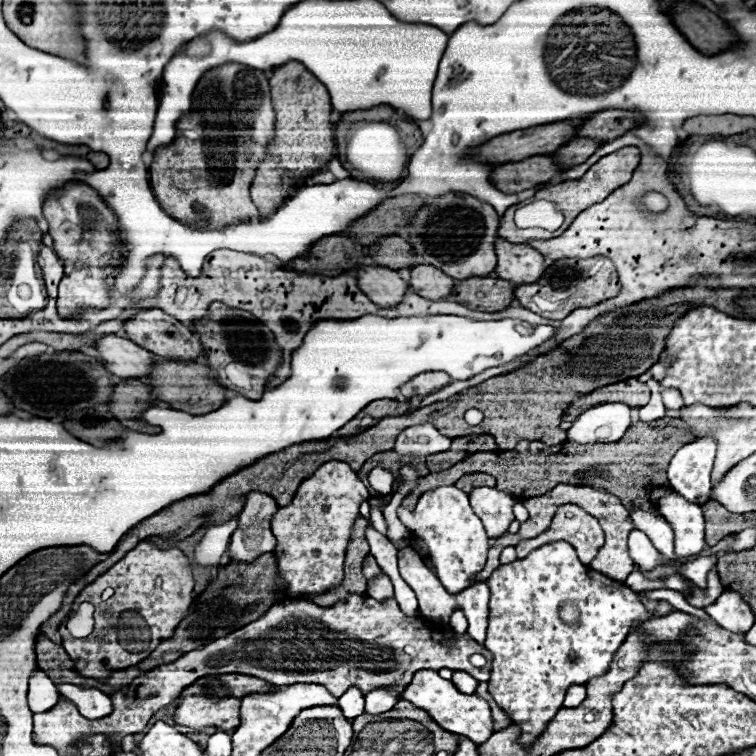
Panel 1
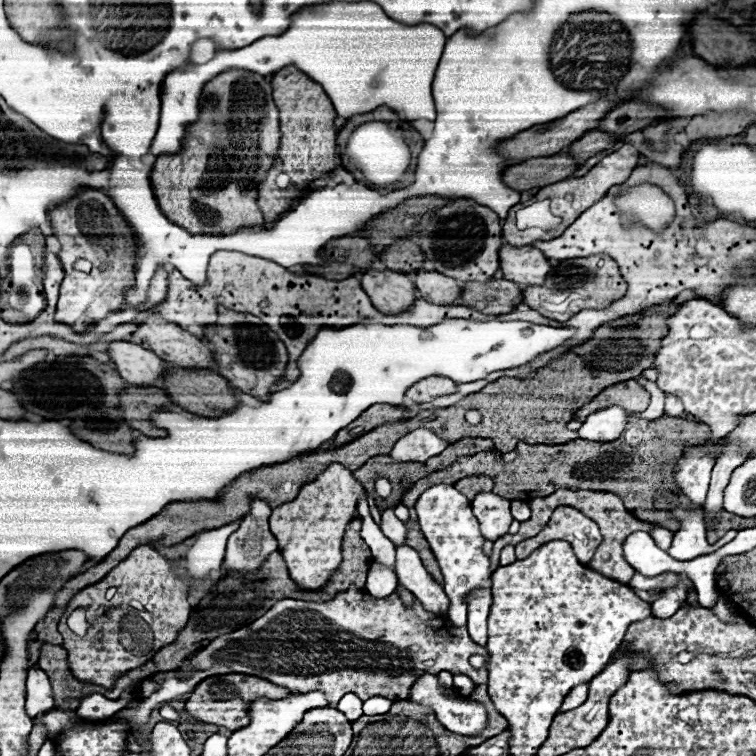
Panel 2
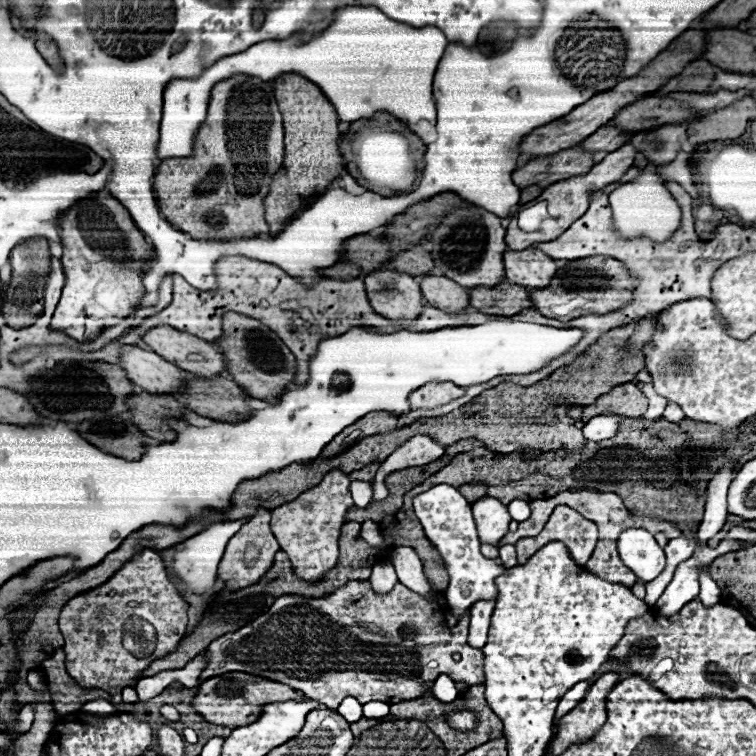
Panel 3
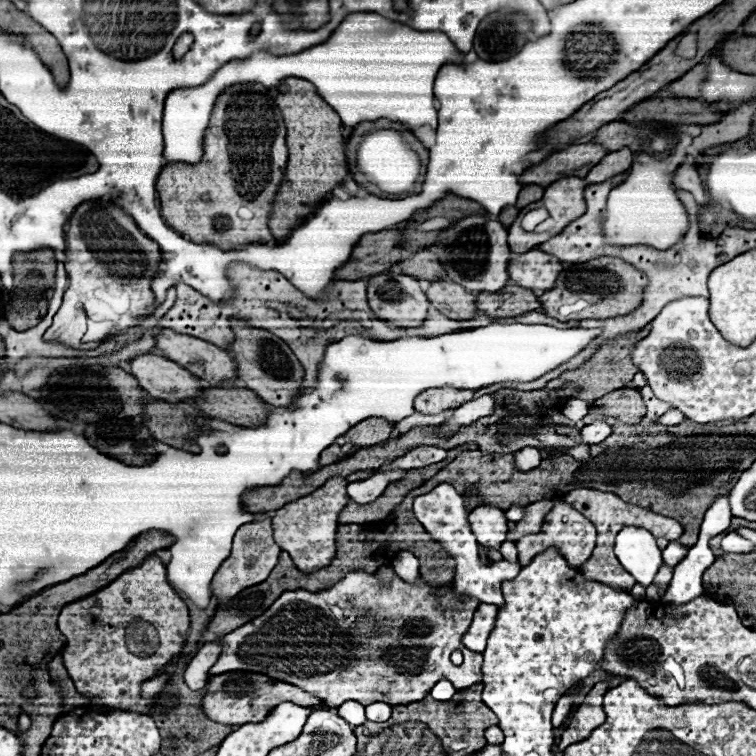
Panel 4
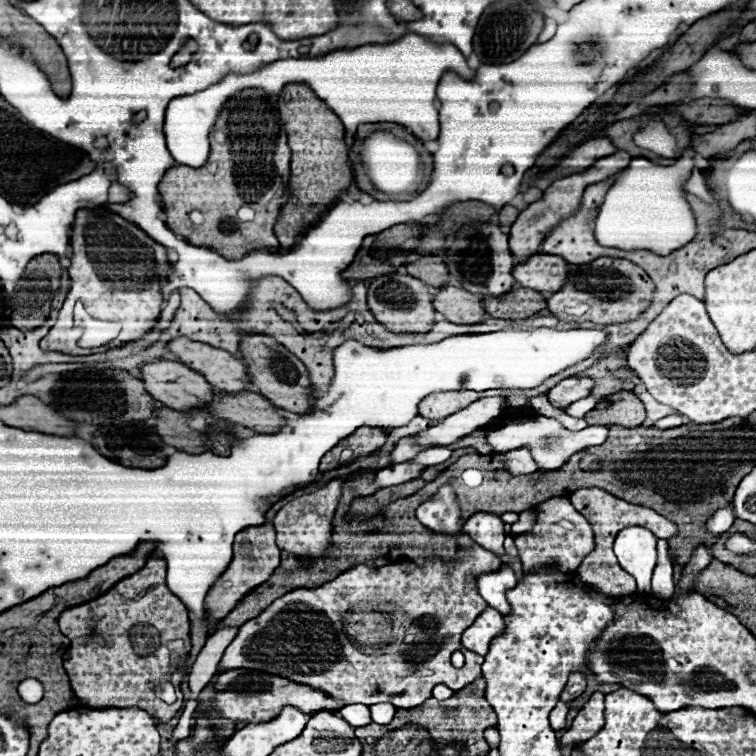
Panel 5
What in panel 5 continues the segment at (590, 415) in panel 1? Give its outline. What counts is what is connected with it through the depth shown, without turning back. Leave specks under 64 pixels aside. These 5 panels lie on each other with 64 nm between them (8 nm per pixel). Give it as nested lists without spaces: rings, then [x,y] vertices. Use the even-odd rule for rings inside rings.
[[[534,416],[528,418],[526,422],[506,422],[494,430],[488,430],[488,444],[494,448],[494,452],[510,452],[516,448],[530,448],[534,454],[534,460],[538,462],[540,470],[548,470],[548,464],[560,466],[560,460],[570,458],[578,450],[590,448],[590,446],[600,446],[608,436],[606,426],[586,426],[580,432],[570,432],[560,426],[560,422],[546,418],[546,416]]]

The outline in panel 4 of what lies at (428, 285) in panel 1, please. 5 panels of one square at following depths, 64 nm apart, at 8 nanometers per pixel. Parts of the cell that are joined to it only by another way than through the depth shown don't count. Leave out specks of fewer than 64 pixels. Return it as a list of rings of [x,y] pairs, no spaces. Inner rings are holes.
[[[436,280],[430,282],[426,296],[430,304],[446,314],[452,320],[470,320],[476,314],[476,296],[466,292],[462,286],[448,282],[448,280]]]

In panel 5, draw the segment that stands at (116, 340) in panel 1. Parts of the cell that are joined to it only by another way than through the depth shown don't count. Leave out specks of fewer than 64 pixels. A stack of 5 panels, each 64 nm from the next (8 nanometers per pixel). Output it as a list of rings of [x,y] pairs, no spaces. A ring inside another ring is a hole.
[[[156,360],[150,364],[140,366],[142,382],[146,386],[146,392],[150,392],[158,402],[162,402],[168,408],[174,410],[190,410],[190,408],[204,408],[214,398],[214,388],[204,380],[202,374],[190,370],[188,366],[174,362],[174,360]]]

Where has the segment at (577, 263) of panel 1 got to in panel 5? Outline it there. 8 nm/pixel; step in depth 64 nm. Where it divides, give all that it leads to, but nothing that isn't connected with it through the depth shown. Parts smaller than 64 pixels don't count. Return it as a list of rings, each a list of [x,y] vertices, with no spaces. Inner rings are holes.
[[[602,256],[588,264],[572,264],[564,286],[558,292],[550,294],[546,298],[546,304],[548,304],[548,310],[564,322],[590,320],[598,324],[616,324],[616,322],[638,318],[638,314],[646,310],[646,306],[650,304],[652,292],[654,292],[654,284],[640,266],[632,264],[630,260]],[[580,304],[586,304],[588,308],[584,308],[584,312],[578,312],[578,314],[566,314],[566,310],[578,308]]]

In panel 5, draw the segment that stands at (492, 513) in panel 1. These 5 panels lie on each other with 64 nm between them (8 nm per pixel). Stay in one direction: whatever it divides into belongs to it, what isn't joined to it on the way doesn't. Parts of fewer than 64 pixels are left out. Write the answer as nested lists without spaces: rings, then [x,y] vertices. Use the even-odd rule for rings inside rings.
[[[478,512],[464,522],[464,530],[474,538],[474,542],[478,546],[482,546],[498,556],[504,554],[502,542],[506,538],[506,532],[504,532],[504,522],[500,520],[498,514]]]

